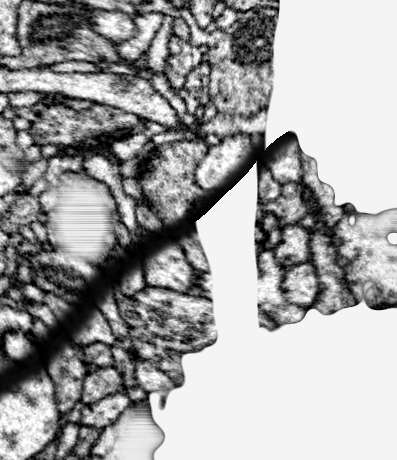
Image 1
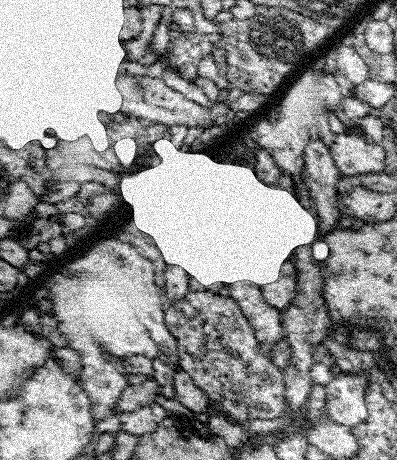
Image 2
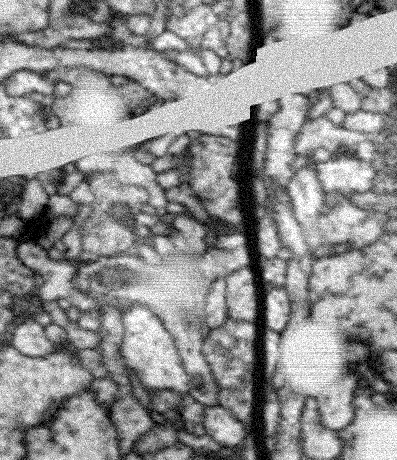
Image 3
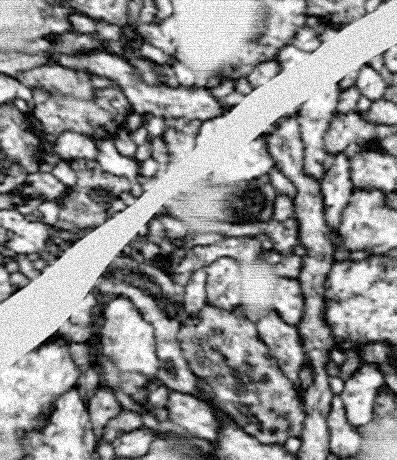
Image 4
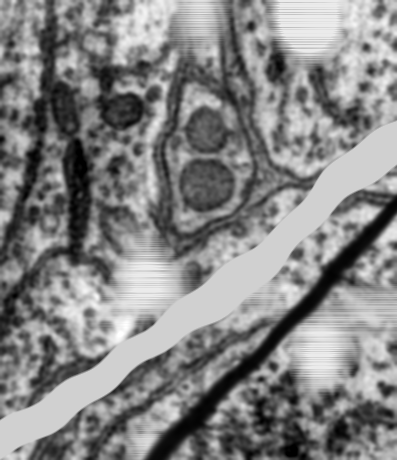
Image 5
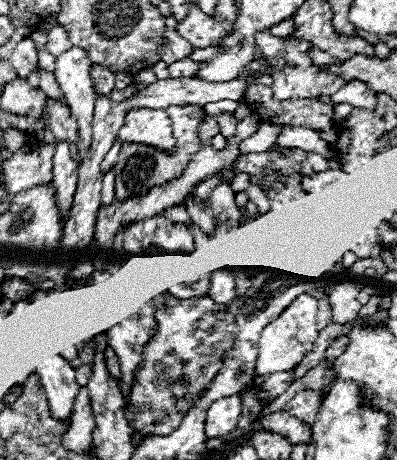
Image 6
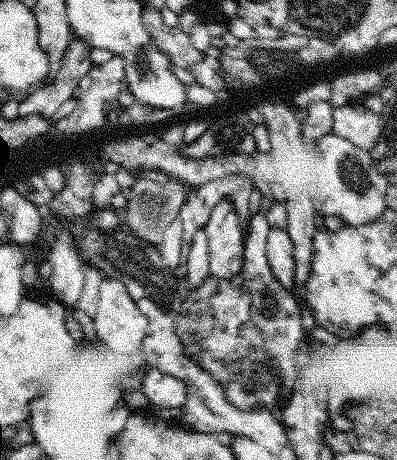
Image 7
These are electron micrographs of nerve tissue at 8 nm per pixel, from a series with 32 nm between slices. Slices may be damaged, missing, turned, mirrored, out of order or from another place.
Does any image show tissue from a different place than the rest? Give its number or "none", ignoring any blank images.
5

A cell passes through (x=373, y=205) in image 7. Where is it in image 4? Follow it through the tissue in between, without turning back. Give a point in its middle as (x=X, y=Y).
(x=366, y=225)

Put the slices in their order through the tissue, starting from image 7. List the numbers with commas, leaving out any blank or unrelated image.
7, 6, 4, 3, 2, 1

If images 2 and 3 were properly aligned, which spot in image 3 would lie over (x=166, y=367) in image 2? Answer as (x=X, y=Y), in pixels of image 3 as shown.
(x=199, y=404)

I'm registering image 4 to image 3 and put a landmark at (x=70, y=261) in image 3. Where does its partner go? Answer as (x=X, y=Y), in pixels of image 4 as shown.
(x=44, y=225)

